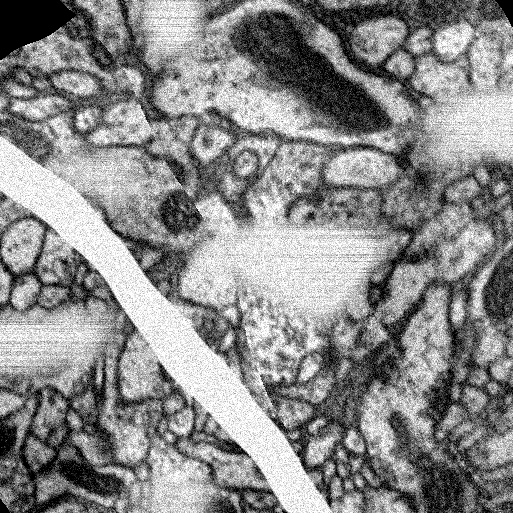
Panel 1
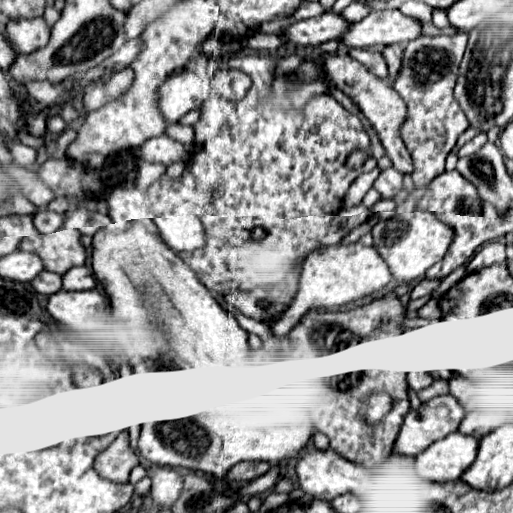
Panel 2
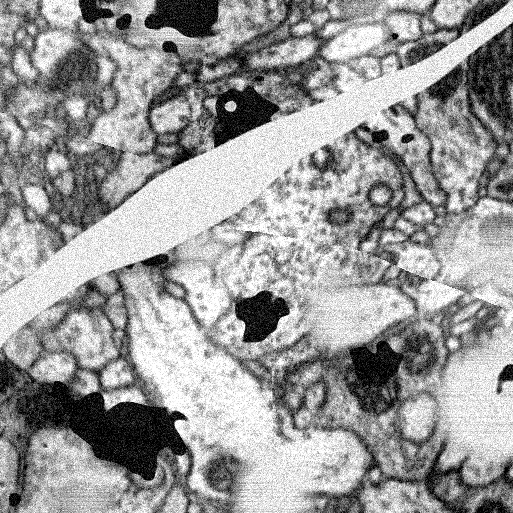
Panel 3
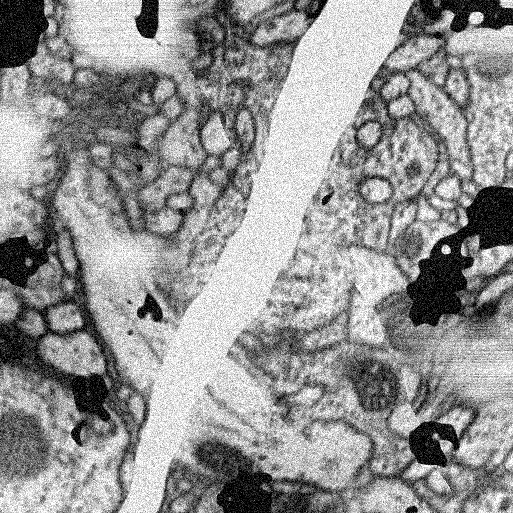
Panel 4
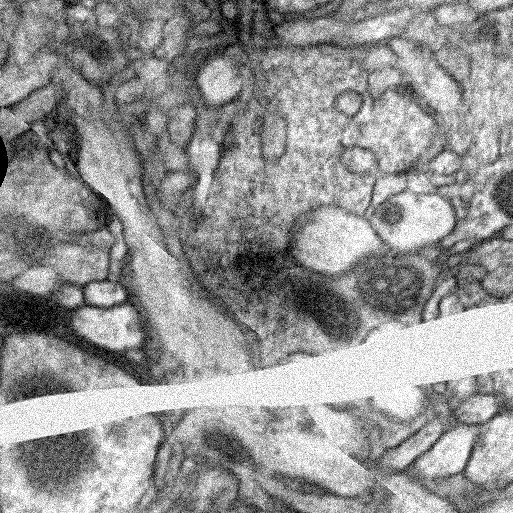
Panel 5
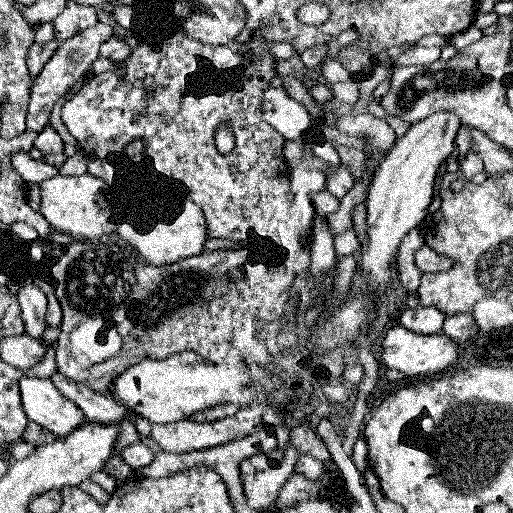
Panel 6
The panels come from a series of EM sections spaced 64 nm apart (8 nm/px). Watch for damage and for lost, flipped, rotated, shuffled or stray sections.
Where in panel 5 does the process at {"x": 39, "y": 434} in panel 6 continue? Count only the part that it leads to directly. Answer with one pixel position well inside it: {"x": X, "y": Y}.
{"x": 459, "y": 492}

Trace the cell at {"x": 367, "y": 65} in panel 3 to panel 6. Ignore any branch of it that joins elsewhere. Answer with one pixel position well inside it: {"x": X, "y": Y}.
{"x": 75, "y": 18}

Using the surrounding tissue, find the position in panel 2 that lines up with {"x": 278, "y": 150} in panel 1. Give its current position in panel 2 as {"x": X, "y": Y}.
{"x": 231, "y": 292}

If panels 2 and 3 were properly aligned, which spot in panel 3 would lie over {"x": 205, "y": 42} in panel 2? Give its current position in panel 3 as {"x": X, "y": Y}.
{"x": 192, "y": 76}

